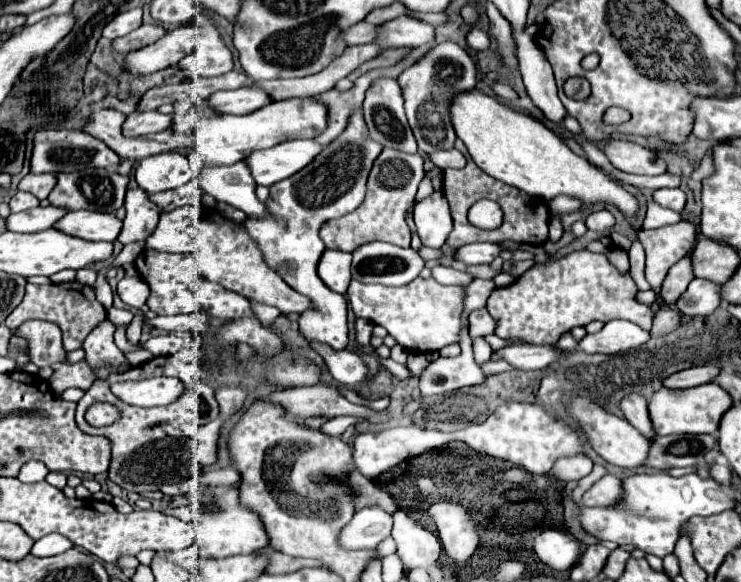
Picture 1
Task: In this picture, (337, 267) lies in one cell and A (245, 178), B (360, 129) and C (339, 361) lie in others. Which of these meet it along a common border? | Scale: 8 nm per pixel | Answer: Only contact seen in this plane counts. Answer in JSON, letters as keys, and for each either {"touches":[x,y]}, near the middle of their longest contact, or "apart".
{"A":"apart","B":{"touches":[322,279]},"C":"apart"}

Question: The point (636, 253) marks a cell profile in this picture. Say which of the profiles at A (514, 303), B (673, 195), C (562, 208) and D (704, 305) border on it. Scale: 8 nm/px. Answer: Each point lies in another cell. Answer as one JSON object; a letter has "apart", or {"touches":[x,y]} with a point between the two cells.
{"A":{"touches":[633,280]},"B":"apart","C":"apart","D":"apart"}

